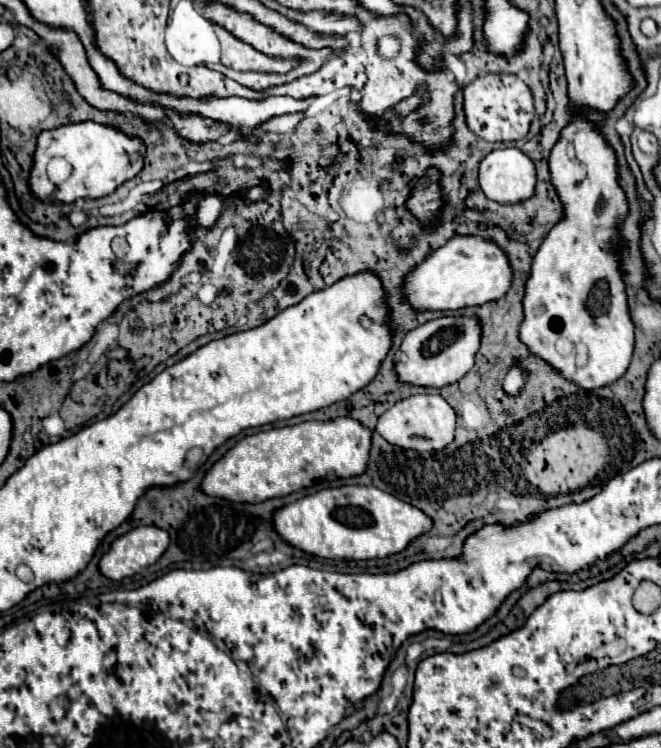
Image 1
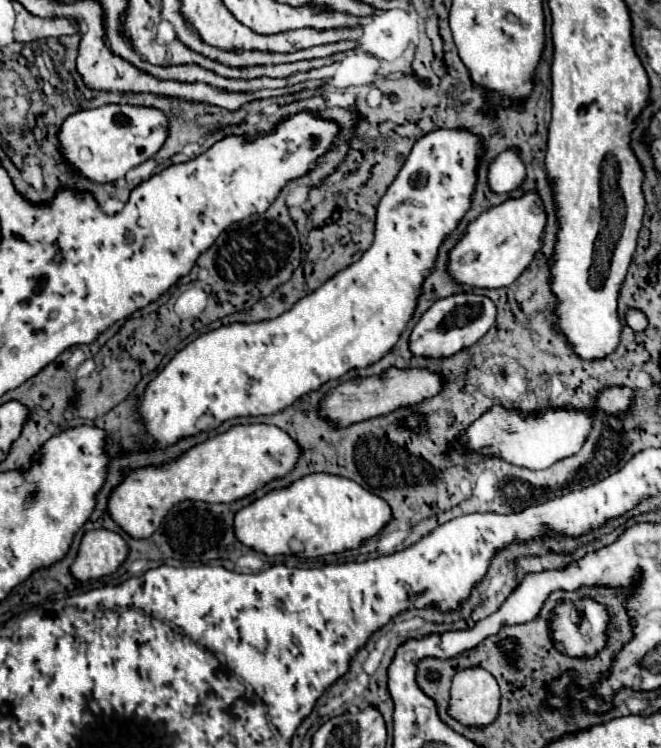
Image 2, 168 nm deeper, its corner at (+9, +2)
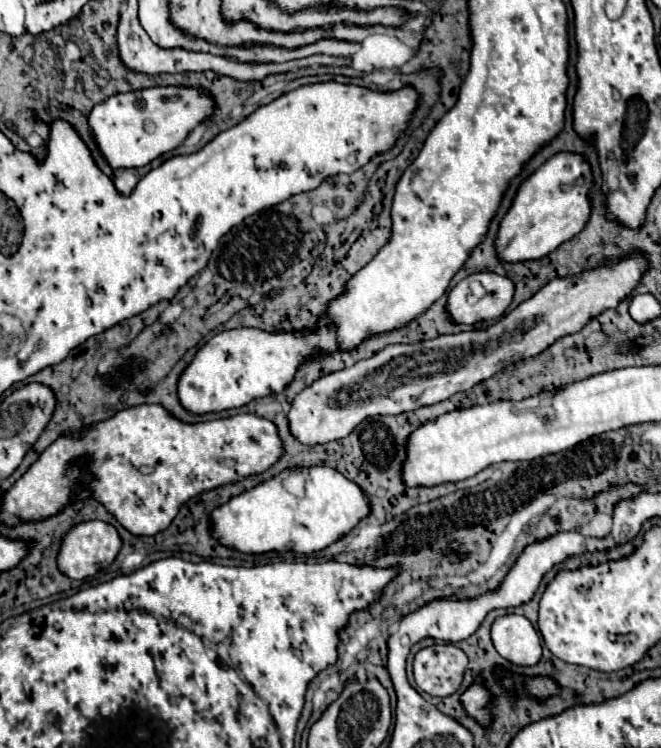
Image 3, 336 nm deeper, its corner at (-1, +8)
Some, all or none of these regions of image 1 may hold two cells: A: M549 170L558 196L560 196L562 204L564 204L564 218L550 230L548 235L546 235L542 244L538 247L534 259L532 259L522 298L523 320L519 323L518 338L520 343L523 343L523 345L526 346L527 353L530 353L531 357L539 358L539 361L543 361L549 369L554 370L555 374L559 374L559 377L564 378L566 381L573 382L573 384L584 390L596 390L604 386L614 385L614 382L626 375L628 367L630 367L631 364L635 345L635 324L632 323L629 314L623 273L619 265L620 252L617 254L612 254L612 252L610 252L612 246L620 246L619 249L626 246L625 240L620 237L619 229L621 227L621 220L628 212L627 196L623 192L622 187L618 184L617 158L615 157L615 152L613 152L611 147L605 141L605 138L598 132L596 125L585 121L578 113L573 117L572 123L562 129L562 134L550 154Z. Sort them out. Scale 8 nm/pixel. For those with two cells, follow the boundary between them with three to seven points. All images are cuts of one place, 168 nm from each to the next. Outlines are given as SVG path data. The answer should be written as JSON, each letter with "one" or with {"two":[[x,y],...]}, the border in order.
{"A":"one"}

